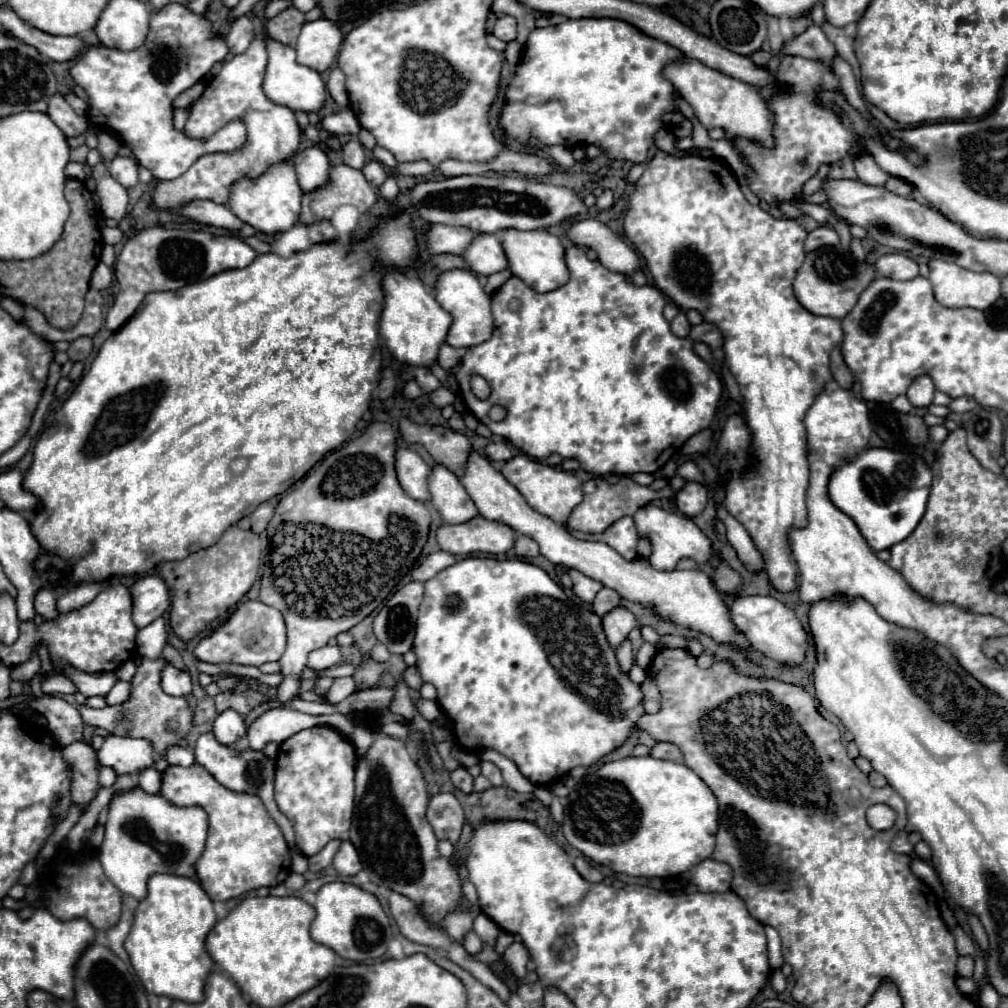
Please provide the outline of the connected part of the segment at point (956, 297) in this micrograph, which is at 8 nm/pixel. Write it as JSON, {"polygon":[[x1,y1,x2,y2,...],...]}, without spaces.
{"polygon":[[930,260,930,278,934,296,950,308,990,308,1002,294,1000,278,990,272,972,272,952,262]]}

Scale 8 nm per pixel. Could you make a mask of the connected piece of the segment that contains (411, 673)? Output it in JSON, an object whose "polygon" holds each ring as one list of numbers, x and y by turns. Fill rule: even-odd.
{"polygon":[[408,666,404,672,402,672,402,680,410,686,410,688,420,688,422,686,422,678,420,678,420,674,418,674,418,670,414,668,414,666]]}

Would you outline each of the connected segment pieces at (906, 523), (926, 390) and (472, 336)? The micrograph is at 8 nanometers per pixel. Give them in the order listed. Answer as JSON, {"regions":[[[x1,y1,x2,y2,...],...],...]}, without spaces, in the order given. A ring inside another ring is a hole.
{"regions":[[[866,448,854,462,834,470,828,492,834,506,856,522,868,546,874,552,880,552,902,542,918,526,926,510,930,482,930,468,920,458,914,460,910,454,886,448]],[[918,376,914,378,914,382,910,384,908,392,906,392,908,400,912,406,916,408,926,408,932,404,932,396,934,396,934,384,928,376]],[[466,270,444,272,438,278,438,284,436,284,436,300,454,318,452,328,450,328,448,338,446,338,446,342,450,346,454,346,454,348,472,348,476,344,486,342,492,336,494,320,492,320,492,312,490,312,490,296,480,286,476,274,466,272]]]}

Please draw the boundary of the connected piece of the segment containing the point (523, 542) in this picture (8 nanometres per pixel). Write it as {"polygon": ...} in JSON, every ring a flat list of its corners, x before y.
{"polygon":[[518,536,516,544,514,544,514,552,522,558,532,558,532,556,538,556,538,544,530,538,530,536]]}

